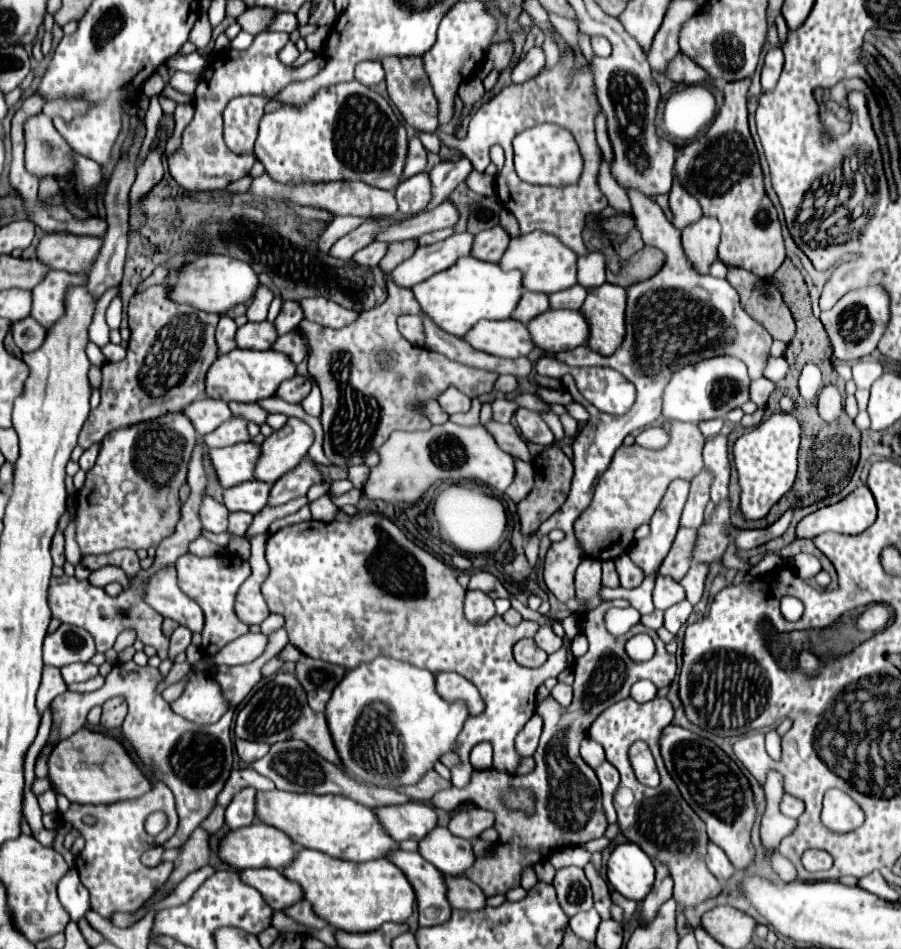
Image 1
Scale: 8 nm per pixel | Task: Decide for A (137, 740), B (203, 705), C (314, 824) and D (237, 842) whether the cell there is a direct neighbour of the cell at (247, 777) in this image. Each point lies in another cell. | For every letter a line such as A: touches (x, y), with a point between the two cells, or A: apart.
A: touches (223, 786)
B: apart
C: touches (266, 791)
D: apart

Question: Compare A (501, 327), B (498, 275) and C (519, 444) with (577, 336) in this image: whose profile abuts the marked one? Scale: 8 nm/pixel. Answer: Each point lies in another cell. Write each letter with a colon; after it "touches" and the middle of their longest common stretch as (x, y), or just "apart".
A: touches (531, 335)
B: apart
C: apart

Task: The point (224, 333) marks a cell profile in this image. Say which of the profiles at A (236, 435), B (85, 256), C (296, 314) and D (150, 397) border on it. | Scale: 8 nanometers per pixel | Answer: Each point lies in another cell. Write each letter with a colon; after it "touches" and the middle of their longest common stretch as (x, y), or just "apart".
A: apart
B: apart
C: apart
D: touches (214, 336)

